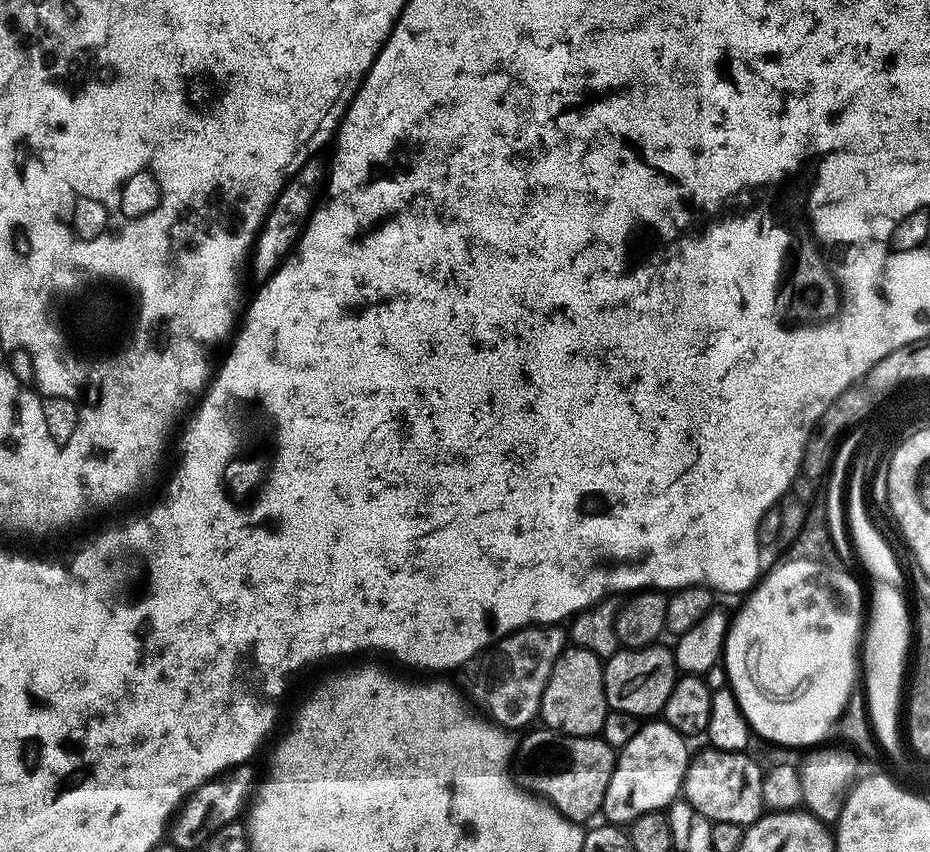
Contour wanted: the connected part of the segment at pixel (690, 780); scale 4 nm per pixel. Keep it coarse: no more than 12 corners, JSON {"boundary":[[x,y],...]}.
{"boundary":[[747,751],[691,757],[683,799],[713,824],[765,815]]}

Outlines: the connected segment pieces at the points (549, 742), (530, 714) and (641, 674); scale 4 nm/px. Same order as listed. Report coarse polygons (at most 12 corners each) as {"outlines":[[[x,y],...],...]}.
{"outlines":[[[540,726],[510,776],[567,820],[604,806],[617,749]],[[560,624],[501,636],[476,692],[491,723],[527,729],[570,636]],[[620,648],[603,661],[611,711],[663,713],[675,651]]]}

